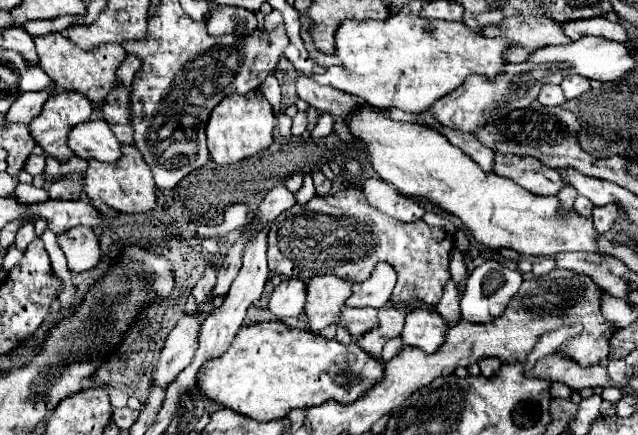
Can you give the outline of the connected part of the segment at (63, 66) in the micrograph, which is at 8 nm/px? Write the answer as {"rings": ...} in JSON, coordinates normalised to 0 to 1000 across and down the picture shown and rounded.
{"rings":[[[94,76],[53,85],[53,94],[56,94],[60,131],[63,131],[63,154],[75,168],[75,177],[91,200],[97,200],[103,209],[132,214],[141,232],[154,232],[154,237],[163,237],[169,214],[179,200],[185,200],[182,163],[194,145],[194,136],[201,131],[201,122],[194,117],[194,108],[188,99],[166,99],[166,103],[157,103],[157,108],[144,113],[144,117],[132,117]]]}

